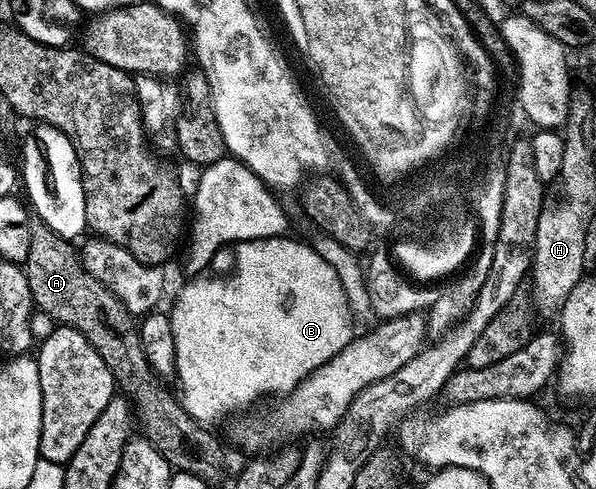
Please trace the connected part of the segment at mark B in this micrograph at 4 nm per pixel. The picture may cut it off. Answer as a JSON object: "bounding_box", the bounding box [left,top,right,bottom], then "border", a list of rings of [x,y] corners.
{"bounding_box":[169,235,353,423],"border":[[[284,235],[280,237],[271,238],[257,238],[255,241],[241,241],[234,246],[235,251],[235,274],[232,277],[209,277],[210,275],[200,275],[194,279],[188,280],[183,290],[175,297],[175,306],[169,309],[169,316],[173,323],[173,343],[175,344],[175,377],[177,382],[179,381],[179,389],[177,388],[178,396],[181,398],[181,404],[183,410],[191,416],[194,421],[200,423],[211,423],[207,421],[219,420],[227,411],[231,409],[241,409],[245,405],[249,404],[254,397],[261,397],[265,393],[279,393],[277,395],[285,395],[290,391],[296,389],[298,384],[304,380],[304,378],[310,376],[311,373],[317,371],[327,360],[333,359],[338,352],[340,352],[347,344],[352,341],[353,332],[351,332],[351,305],[352,302],[345,295],[345,291],[341,287],[341,279],[337,279],[337,271],[333,271],[333,267],[329,263],[325,263],[325,259],[321,259],[321,255],[317,255],[317,251],[312,249],[310,244],[306,240],[294,241],[291,235]]]}

